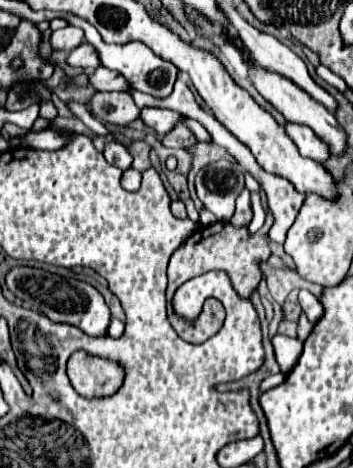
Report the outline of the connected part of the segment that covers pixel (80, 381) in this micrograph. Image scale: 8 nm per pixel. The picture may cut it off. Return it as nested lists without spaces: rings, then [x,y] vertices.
[[[74,352],[68,358],[66,374],[72,386],[84,398],[114,394],[124,380],[124,370],[116,362],[88,356],[86,352]]]

